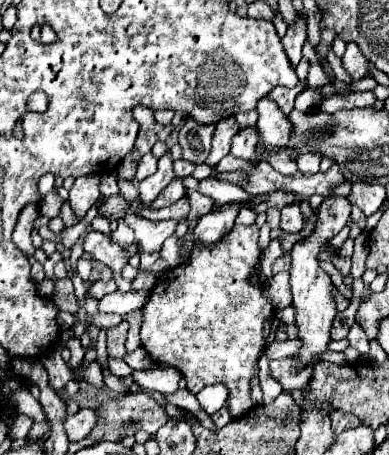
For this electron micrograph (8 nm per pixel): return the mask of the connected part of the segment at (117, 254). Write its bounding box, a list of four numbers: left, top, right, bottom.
[85,230,139,274]

